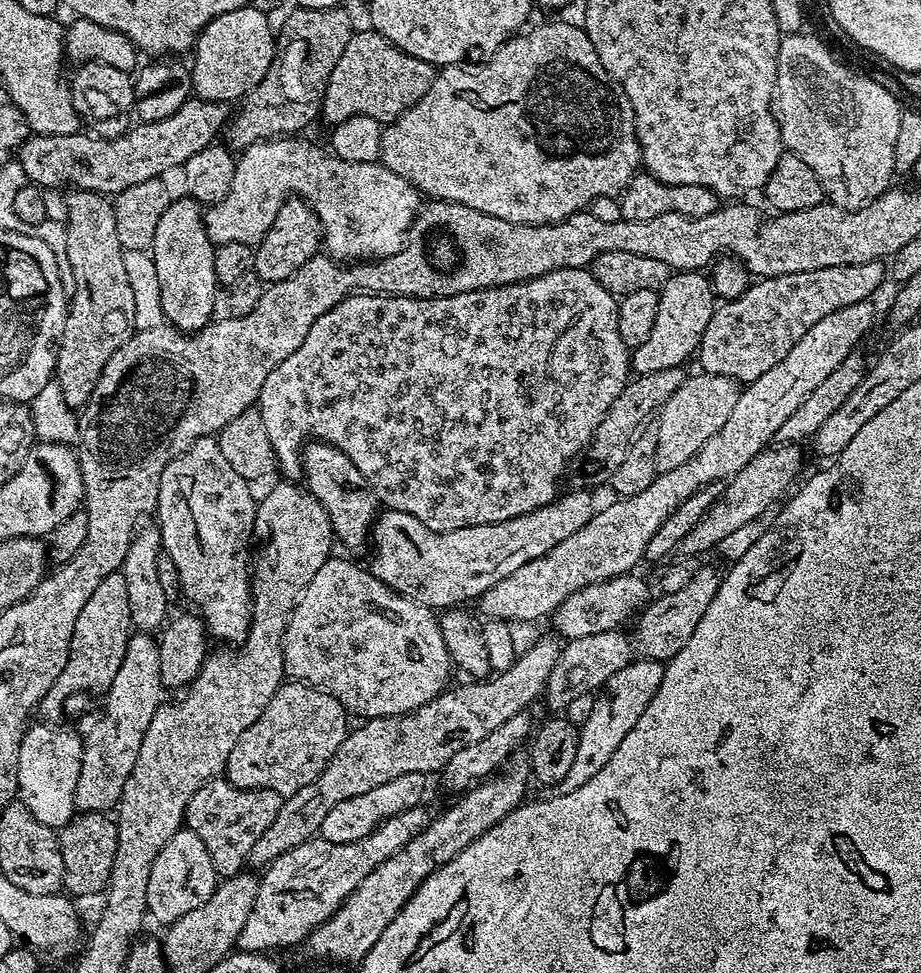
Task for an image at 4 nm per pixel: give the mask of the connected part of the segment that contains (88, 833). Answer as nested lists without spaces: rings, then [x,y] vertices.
[[[81,812],[73,815],[72,821],[64,828],[59,829],[58,839],[62,850],[62,866],[64,867],[64,886],[63,891],[76,896],[92,896],[103,893],[108,886],[110,870],[114,866],[114,854],[118,846],[117,821],[111,820],[111,815],[103,812]]]

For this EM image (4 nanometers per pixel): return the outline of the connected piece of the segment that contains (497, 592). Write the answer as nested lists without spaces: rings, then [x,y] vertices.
[[[863,300],[846,306],[842,310],[834,310],[834,314],[826,314],[826,318],[818,322],[818,326],[810,326],[810,330],[806,330],[806,334],[802,334],[802,338],[794,342],[794,350],[790,350],[790,354],[786,354],[786,358],[782,358],[778,366],[766,370],[762,378],[758,378],[741,391],[738,402],[734,402],[734,410],[730,413],[730,418],[726,418],[726,422],[722,425],[722,430],[718,430],[714,438],[706,438],[698,454],[691,456],[687,462],[682,462],[682,466],[674,466],[674,470],[666,470],[656,475],[654,482],[650,482],[650,486],[646,486],[642,494],[613,499],[613,504],[606,505],[601,512],[600,509],[593,511],[590,522],[586,522],[586,526],[582,526],[578,534],[570,534],[570,538],[558,542],[558,546],[554,546],[554,550],[547,552],[542,558],[534,558],[534,562],[526,562],[526,566],[514,570],[510,578],[502,578],[498,586],[490,586],[490,590],[486,590],[482,597],[485,612],[483,615],[493,620],[509,622],[540,620],[543,616],[551,617],[557,606],[566,602],[566,598],[570,598],[570,594],[594,582],[602,582],[615,576],[631,573],[635,569],[632,567],[644,560],[646,546],[650,546],[650,538],[658,534],[658,526],[662,526],[662,522],[666,522],[666,518],[670,518],[670,514],[674,514],[674,510],[678,510],[678,506],[682,506],[686,498],[698,494],[704,488],[712,488],[716,486],[716,483],[719,485],[721,482],[727,482],[734,474],[738,474],[738,470],[742,470],[742,466],[746,466],[750,458],[754,458],[762,449],[772,444],[774,434],[778,434],[778,426],[782,426],[782,422],[786,422],[786,418],[790,418],[790,414],[794,414],[798,406],[802,406],[806,394],[810,394],[814,386],[820,385],[833,370],[838,370],[838,366],[850,353],[857,351],[859,344],[856,343],[871,330],[872,323],[876,320],[874,305],[875,303]]]

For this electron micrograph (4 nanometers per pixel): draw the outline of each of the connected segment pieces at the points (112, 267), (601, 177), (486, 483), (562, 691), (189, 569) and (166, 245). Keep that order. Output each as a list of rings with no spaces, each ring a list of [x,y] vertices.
[[[81,188],[69,191],[64,200],[66,217],[66,250],[63,259],[73,272],[75,293],[70,297],[68,317],[64,329],[58,337],[56,349],[55,381],[66,394],[66,402],[74,410],[83,409],[92,397],[94,386],[98,386],[98,378],[102,378],[102,370],[106,362],[110,362],[110,354],[122,347],[134,331],[134,290],[130,290],[130,277],[126,274],[124,248],[118,242],[118,222],[113,201],[99,192],[87,192]]]
[[[553,18],[549,24],[540,24],[537,28],[531,28],[532,27],[529,27],[527,30],[521,31],[519,34],[513,36],[512,39],[506,41],[506,43],[486,61],[443,65],[443,67],[437,71],[430,90],[426,90],[426,94],[422,94],[422,98],[418,98],[418,102],[414,102],[414,106],[410,106],[410,110],[406,110],[398,119],[392,120],[389,124],[384,125],[382,154],[380,155],[379,163],[385,164],[390,170],[394,170],[394,174],[398,174],[402,178],[409,180],[425,197],[433,200],[458,202],[462,206],[470,206],[490,218],[502,218],[502,222],[510,222],[511,224],[556,224],[559,220],[565,220],[567,216],[573,216],[575,212],[585,211],[596,198],[602,198],[603,196],[619,197],[620,193],[624,191],[624,187],[638,175],[642,168],[640,142],[638,140],[638,134],[636,133],[636,115],[634,114],[634,106],[630,106],[630,98],[626,94],[626,90],[608,73],[606,66],[602,66],[602,62],[598,58],[598,50],[594,50],[590,38],[584,33],[583,28],[567,25],[566,22],[559,18]]]
[[[559,268],[553,272],[542,274],[538,278],[530,278],[517,284],[503,284],[497,288],[479,288],[453,296],[390,296],[378,292],[361,291],[349,294],[344,297],[342,302],[338,302],[338,306],[326,310],[326,314],[322,314],[322,318],[318,318],[318,322],[314,322],[314,326],[310,326],[310,334],[306,334],[306,338],[302,338],[302,346],[298,346],[298,350],[294,350],[294,354],[290,354],[290,358],[286,358],[286,362],[278,362],[278,366],[274,366],[274,370],[270,370],[270,374],[266,374],[266,382],[262,382],[258,407],[262,414],[262,422],[266,422],[266,434],[270,434],[270,444],[274,446],[279,471],[281,473],[284,471],[288,475],[285,477],[288,478],[296,478],[296,475],[299,477],[302,472],[304,445],[311,440],[325,440],[326,443],[333,444],[335,448],[342,450],[346,454],[346,458],[350,458],[350,462],[354,462],[358,466],[358,470],[362,470],[365,478],[372,481],[372,487],[375,488],[377,496],[389,509],[409,512],[411,516],[421,520],[423,524],[430,526],[430,530],[435,532],[506,522],[510,518],[518,518],[522,514],[530,514],[535,508],[546,506],[556,499],[570,465],[588,447],[589,442],[592,441],[592,435],[598,430],[598,426],[602,422],[602,418],[606,418],[606,410],[610,410],[614,398],[618,398],[618,394],[622,394],[622,390],[628,384],[632,372],[632,357],[626,342],[622,340],[622,334],[618,330],[619,310],[620,305],[617,297],[612,296],[610,290],[606,290],[606,286],[602,286],[602,282],[598,282],[598,278],[594,278],[594,274],[588,268]]]
[[[617,630],[606,634],[590,634],[587,638],[569,640],[561,647],[560,657],[554,670],[550,670],[542,697],[543,703],[548,703],[553,713],[563,713],[570,698],[578,698],[578,694],[595,693],[603,689],[608,679],[629,664],[634,656],[632,644],[622,633]]]
[[[203,436],[182,454],[178,454],[162,470],[156,499],[155,523],[160,531],[163,551],[168,553],[178,568],[183,599],[193,600],[204,608],[204,626],[220,642],[240,642],[248,632],[252,621],[252,568],[250,553],[254,548],[256,531],[257,497],[252,497],[253,485],[226,462],[219,439]]]
[[[192,198],[173,199],[158,218],[150,255],[154,270],[158,270],[158,290],[162,294],[164,318],[181,332],[195,334],[213,319],[218,285],[214,274],[214,254],[217,245],[212,243],[204,225],[201,205]]]

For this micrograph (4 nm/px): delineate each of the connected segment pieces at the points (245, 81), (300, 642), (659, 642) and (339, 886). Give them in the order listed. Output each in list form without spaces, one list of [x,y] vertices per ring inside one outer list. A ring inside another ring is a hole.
[[[249,4],[238,10],[223,12],[214,17],[200,32],[192,52],[194,64],[190,66],[193,93],[202,100],[231,103],[243,99],[264,78],[275,56],[277,37],[269,15]]]
[[[329,558],[322,566],[322,570],[318,570],[318,574],[314,574],[310,586],[306,586],[306,590],[300,596],[300,601],[296,603],[296,609],[292,611],[292,617],[284,635],[284,666],[287,675],[293,681],[313,684],[314,687],[321,688],[324,692],[336,696],[338,702],[342,702],[342,706],[348,709],[353,717],[360,716],[359,718],[373,720],[379,716],[401,716],[407,712],[412,712],[415,708],[421,708],[423,704],[430,702],[449,687],[448,675],[454,672],[452,658],[448,655],[446,642],[442,638],[437,613],[426,607],[425,604],[420,604],[417,600],[411,600],[410,597],[387,588],[367,567],[359,568],[352,560],[336,559]]]
[[[702,566],[677,592],[665,592],[656,597],[639,613],[640,621],[632,632],[632,644],[637,648],[639,655],[645,660],[667,662],[672,659],[686,642],[690,642],[690,634],[698,627],[702,614],[706,614],[706,606],[714,602],[714,594],[718,594],[721,577],[708,566]]]
[[[417,806],[410,810],[402,810],[402,814],[394,814],[394,818],[379,824],[370,834],[366,834],[366,838],[358,838],[358,842],[330,842],[313,838],[273,860],[263,869],[262,877],[259,879],[258,898],[250,918],[246,918],[246,926],[242,926],[242,934],[238,941],[239,951],[268,954],[273,951],[271,948],[288,948],[299,940],[300,943],[307,941],[308,935],[319,924],[326,922],[326,918],[335,914],[338,906],[342,906],[342,902],[346,902],[346,898],[355,890],[358,882],[362,882],[362,878],[366,878],[366,874],[370,874],[374,866],[386,862],[390,854],[406,846],[410,838],[414,838],[428,825],[429,819],[430,813],[424,806]]]

